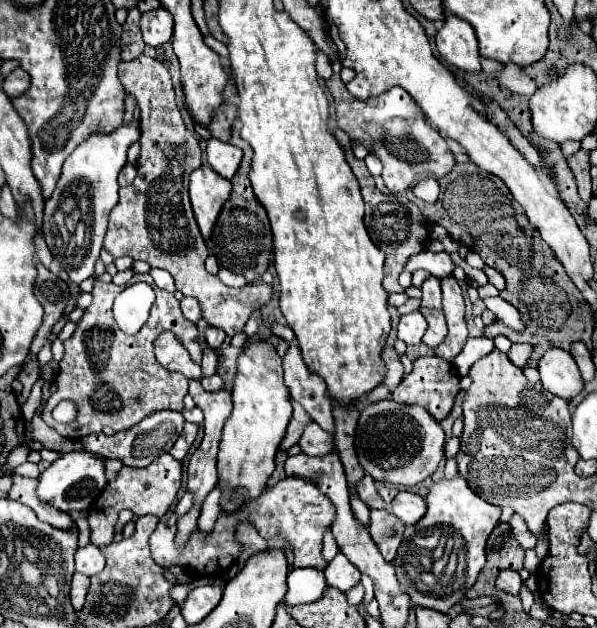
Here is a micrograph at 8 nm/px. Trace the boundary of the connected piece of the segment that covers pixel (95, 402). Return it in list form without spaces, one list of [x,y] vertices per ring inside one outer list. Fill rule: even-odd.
[[[135,274],[127,282],[127,286],[135,282],[147,282],[157,292],[157,300],[151,308],[149,320],[135,336],[127,336],[125,332],[121,332],[111,312],[115,296],[125,286],[115,286],[115,284],[95,280],[95,288],[91,292],[93,296],[91,306],[85,310],[85,316],[77,322],[73,336],[63,342],[65,356],[59,362],[61,368],[55,376],[57,392],[51,394],[43,410],[43,420],[47,422],[47,426],[51,426],[63,438],[81,438],[93,432],[101,432],[105,426],[113,428],[115,432],[127,430],[157,410],[177,410],[177,412],[183,410],[183,398],[187,394],[189,380],[181,372],[165,370],[155,360],[153,340],[163,330],[171,330],[181,340],[181,344],[185,344],[185,348],[191,354],[191,360],[199,362],[201,360],[201,338],[197,332],[197,326],[181,318],[177,298],[171,292],[159,290],[149,274]],[[65,398],[73,400],[79,408],[79,414],[75,422],[71,424],[59,424],[51,416],[51,410]]]

